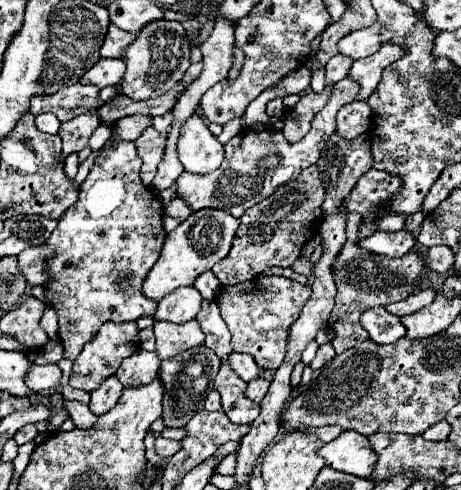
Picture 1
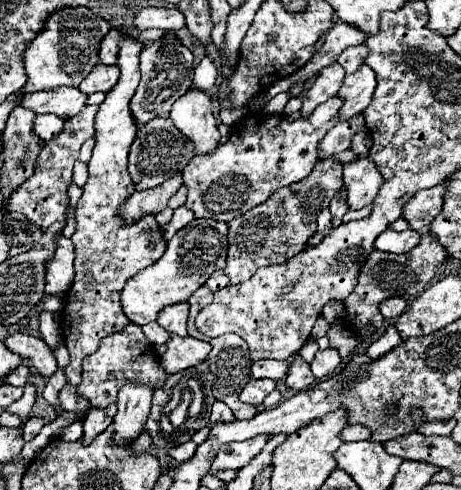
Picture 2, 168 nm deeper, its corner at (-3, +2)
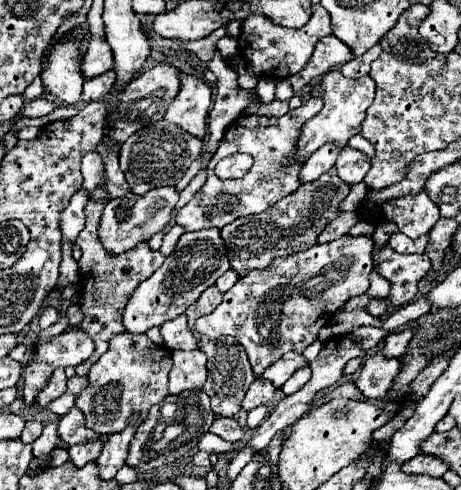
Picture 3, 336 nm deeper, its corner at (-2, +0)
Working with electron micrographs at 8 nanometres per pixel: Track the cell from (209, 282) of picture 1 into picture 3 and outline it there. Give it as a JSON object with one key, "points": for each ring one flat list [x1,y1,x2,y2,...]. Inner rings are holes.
{"points":[[229,268,229,270,227,270,227,272,223,274,223,276,219,276,219,278,217,278,217,282,215,282,215,286,219,288,219,292,227,292,227,290,229,290,229,288,231,288,231,286,233,286,233,284,237,282,237,280,239,280,239,276,237,276,237,272]]}

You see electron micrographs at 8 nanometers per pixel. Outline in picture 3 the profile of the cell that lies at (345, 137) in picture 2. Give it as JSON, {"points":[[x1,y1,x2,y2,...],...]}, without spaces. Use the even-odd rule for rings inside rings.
{"points":[[325,144,323,148,319,148,319,152,313,152,311,158,301,168,303,184,317,180,321,174,325,174,329,168,333,168,339,152,341,152,341,148,335,144]]}

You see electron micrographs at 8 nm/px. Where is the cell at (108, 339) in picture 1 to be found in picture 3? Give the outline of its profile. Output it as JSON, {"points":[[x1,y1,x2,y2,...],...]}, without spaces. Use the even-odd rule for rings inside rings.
{"points":[[117,334,111,338,109,350,93,364,89,372,89,386,79,394,75,406,83,412,85,416,85,426,95,430,97,434,111,434,111,432,121,432,123,426,131,424,131,416,139,416,139,424,147,418,149,410,153,404,163,402,169,396,167,390,167,376,171,370,171,352,165,346,153,344,147,334]]}

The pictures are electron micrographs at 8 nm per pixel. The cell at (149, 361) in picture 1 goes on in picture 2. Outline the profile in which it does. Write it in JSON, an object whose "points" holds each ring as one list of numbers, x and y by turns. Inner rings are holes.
{"points":[[128,382,120,388,118,394,118,412,114,416,114,440,120,444,128,444,138,438,140,430,144,430,144,422,150,414,152,402,152,386,144,386,140,382]]}

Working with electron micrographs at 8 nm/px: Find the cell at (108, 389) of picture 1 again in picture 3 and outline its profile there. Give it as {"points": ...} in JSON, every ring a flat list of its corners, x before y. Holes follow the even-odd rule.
{"points":[[87,442,87,444,75,444,69,448,69,456,71,456,71,462,77,466,77,468,83,468,85,464,89,462,95,462,101,454,101,448,103,444,101,442]]}

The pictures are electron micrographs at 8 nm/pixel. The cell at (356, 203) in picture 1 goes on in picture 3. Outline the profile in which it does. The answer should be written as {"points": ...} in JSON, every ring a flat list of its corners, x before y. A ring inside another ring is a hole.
{"points":[[347,146,339,152,335,168,337,168,337,174,341,176,341,180,353,186,365,178,365,174,371,168,371,160,365,154,361,154,359,150,353,150]]}

